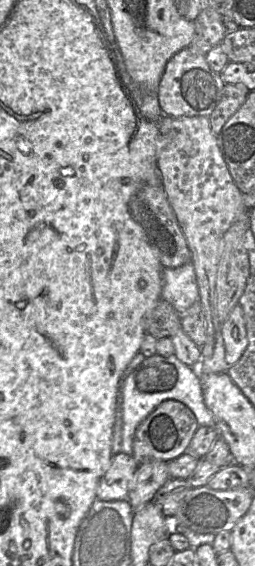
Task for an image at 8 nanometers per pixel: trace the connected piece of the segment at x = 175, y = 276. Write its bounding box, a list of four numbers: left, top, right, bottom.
[161,263,199,315]

